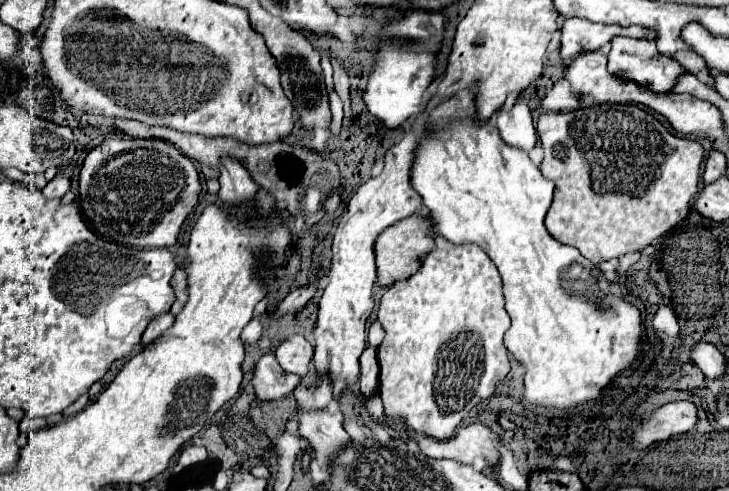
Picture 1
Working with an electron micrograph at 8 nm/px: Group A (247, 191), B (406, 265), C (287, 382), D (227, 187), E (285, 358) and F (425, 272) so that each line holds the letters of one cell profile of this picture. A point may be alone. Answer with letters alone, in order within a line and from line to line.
A D
B
C
E
F

